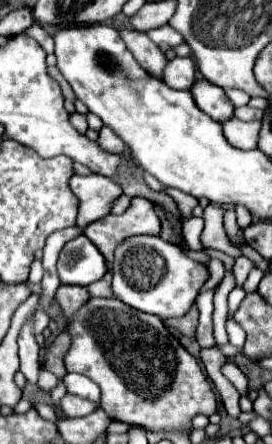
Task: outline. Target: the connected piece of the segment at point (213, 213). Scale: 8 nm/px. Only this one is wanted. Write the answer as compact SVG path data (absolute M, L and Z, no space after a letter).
M207 205L203 219L205 219L205 229L201 233L201 243L205 249L219 249L227 255L233 257L241 257L241 249L231 243L231 239L227 237L225 229L223 229L223 207L215 207L215 205Z

